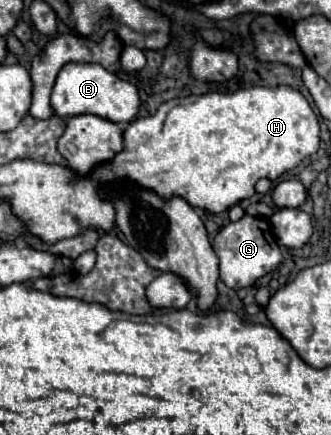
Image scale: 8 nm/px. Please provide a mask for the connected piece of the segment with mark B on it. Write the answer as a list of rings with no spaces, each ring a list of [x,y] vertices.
[[[66,64],[52,90],[52,108],[62,118],[96,114],[110,122],[132,122],[140,108],[140,96],[132,82],[120,80],[114,72],[108,72],[100,64]]]

